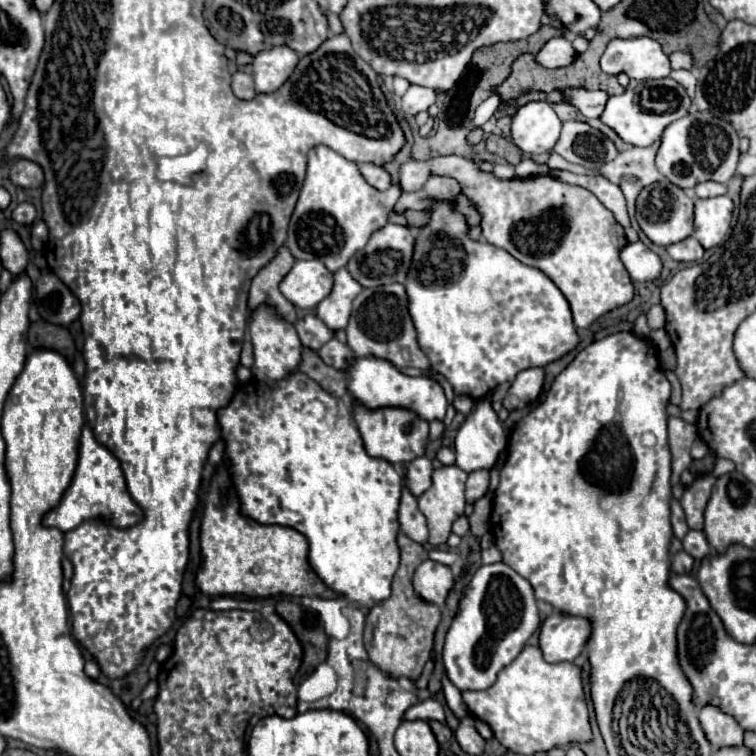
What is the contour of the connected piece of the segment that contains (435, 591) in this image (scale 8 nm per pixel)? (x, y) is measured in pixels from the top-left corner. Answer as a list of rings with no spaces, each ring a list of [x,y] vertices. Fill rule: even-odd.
[[[425,560],[413,574],[413,588],[423,600],[443,608],[445,598],[453,588],[453,574],[449,566]]]

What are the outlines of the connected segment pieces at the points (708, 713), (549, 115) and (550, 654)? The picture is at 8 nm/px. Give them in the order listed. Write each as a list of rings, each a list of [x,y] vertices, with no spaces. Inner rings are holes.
[[[701,706],[699,722],[715,748],[721,748],[723,744],[743,744],[743,728],[731,714],[725,714],[719,706]]]
[[[529,102],[513,116],[511,136],[529,156],[551,152],[561,134],[561,120],[549,102]]]
[[[553,612],[539,632],[539,648],[545,662],[573,662],[583,652],[589,634],[591,626],[587,620]]]

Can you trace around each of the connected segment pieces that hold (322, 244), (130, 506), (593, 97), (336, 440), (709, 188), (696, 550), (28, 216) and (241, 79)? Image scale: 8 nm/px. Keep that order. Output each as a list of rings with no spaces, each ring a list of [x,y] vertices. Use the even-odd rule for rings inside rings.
[[[315,146],[307,154],[307,178],[301,188],[289,224],[287,248],[297,260],[321,260],[331,272],[345,268],[347,260],[367,244],[371,232],[387,224],[387,212],[401,196],[399,186],[379,192],[365,182],[359,166],[327,146]]]
[[[85,426],[81,433],[81,440],[79,440],[79,460],[77,460],[73,480],[69,488],[63,492],[59,504],[43,516],[43,526],[47,528],[53,526],[53,528],[59,528],[61,532],[69,532],[77,528],[81,522],[91,520],[91,518],[103,518],[117,528],[129,528],[143,518],[143,512],[133,502],[127,490],[125,476],[117,458],[105,446],[101,446],[93,438],[91,428]]]
[[[571,88],[571,90],[565,90],[563,92],[565,98],[569,98],[569,104],[577,106],[587,118],[599,118],[607,100],[609,100],[609,94],[607,92],[591,92],[591,90],[581,90],[581,88]]]
[[[295,372],[283,380],[279,380],[275,386],[265,386],[261,382],[253,382],[249,386],[245,386],[239,394],[235,394],[235,398],[231,400],[231,404],[227,408],[219,410],[219,424],[223,430],[223,438],[227,442],[227,456],[233,462],[231,464],[231,474],[241,498],[241,512],[245,516],[251,516],[253,520],[257,520],[259,524],[281,524],[281,526],[291,526],[297,532],[301,532],[307,540],[309,540],[309,564],[311,568],[317,572],[317,576],[333,590],[337,592],[341,598],[359,604],[365,610],[371,610],[375,604],[383,602],[389,598],[391,594],[391,580],[393,574],[399,568],[399,546],[397,546],[397,532],[399,532],[399,520],[397,520],[397,510],[399,510],[399,498],[401,498],[401,490],[403,490],[403,476],[385,460],[379,458],[371,458],[365,452],[361,434],[353,422],[353,404],[347,398],[335,398],[329,392],[325,392],[323,388],[319,388],[319,384],[315,384],[315,380],[311,380],[309,376],[305,376],[303,372]]]
[[[703,182],[703,184],[697,184],[693,192],[697,198],[711,198],[711,196],[727,194],[727,186],[719,182]]]
[[[689,530],[687,536],[683,538],[683,550],[691,554],[697,560],[703,560],[709,554],[709,542],[703,532],[699,530]]]
[[[29,202],[19,204],[19,206],[13,210],[13,214],[11,214],[11,218],[13,218],[15,222],[25,224],[25,226],[31,226],[33,220],[35,220],[35,216],[37,216],[37,210],[35,210],[35,206],[29,204]]]
[[[235,72],[233,74],[231,88],[233,88],[233,94],[241,100],[253,100],[257,96],[257,92],[253,88],[253,76],[245,74],[245,72]]]

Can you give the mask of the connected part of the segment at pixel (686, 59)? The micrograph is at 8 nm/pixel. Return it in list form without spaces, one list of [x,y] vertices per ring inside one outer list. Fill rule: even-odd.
[[[673,52],[669,58],[671,58],[671,68],[673,70],[679,70],[679,68],[695,70],[693,64],[691,64],[691,56],[683,56],[683,52]]]

